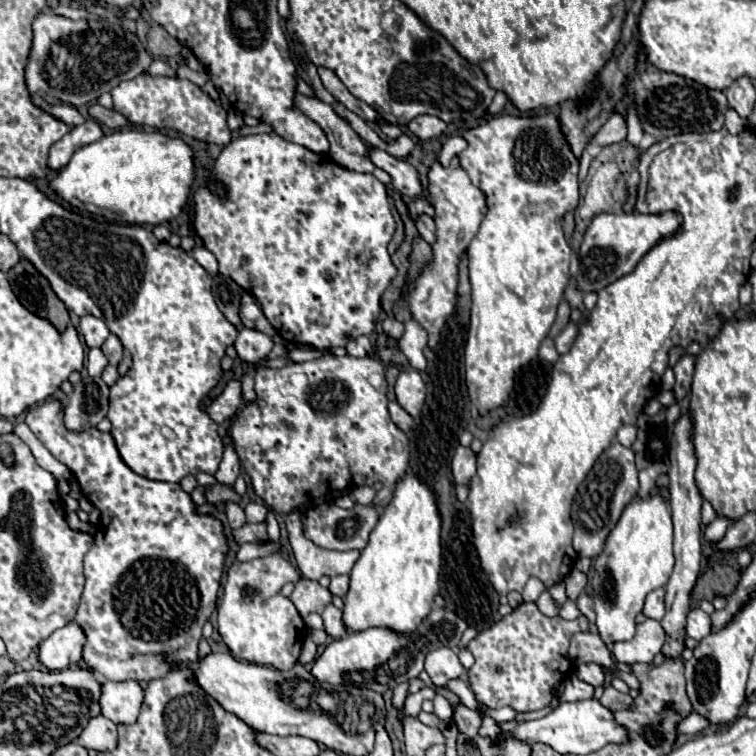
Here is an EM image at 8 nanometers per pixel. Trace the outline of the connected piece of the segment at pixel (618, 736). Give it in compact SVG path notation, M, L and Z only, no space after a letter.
M593 698L583 700L583 702L563 702L559 708L555 708L551 714L547 714L541 720L533 720L533 722L511 720L499 726L503 728L503 734L499 736L499 740L513 736L527 744L543 742L543 744L549 744L559 754L569 754L569 752L591 754L591 752L601 750L607 744L623 744L625 740L629 740L629 734L625 732L625 728L621 728L621 724L613 720L613 714L599 700L593 700Z

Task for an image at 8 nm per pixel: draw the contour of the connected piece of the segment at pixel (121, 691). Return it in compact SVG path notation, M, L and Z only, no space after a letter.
M103 682L101 694L101 714L115 724L133 724L139 716L145 690L139 682Z

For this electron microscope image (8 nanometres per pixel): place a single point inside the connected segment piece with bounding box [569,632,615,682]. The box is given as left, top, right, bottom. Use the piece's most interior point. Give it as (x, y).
(585, 647)

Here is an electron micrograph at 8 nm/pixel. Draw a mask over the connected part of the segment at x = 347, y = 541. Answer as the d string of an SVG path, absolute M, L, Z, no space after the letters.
M323 502L323 504L317 504L317 506L313 506L305 512L303 534L313 544L317 544L321 548L327 548L327 550L353 550L353 548L363 550L367 546L369 532L373 530L373 526L379 520L379 514L381 514L381 510L375 504L363 506L363 504L355 502L353 508L343 510L343 508L335 506L333 502Z

